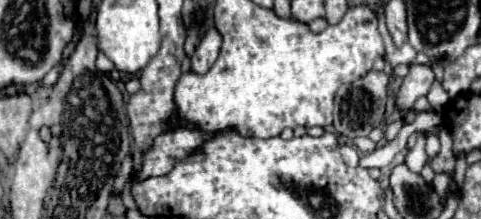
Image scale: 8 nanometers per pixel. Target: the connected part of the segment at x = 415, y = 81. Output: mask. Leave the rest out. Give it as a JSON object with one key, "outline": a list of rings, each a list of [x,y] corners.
{"outline":[[[412,64],[410,72],[406,74],[398,94],[396,94],[396,108],[398,110],[412,110],[414,102],[420,96],[426,96],[430,86],[432,86],[432,70],[428,70],[428,66],[420,66],[420,64]]]}

